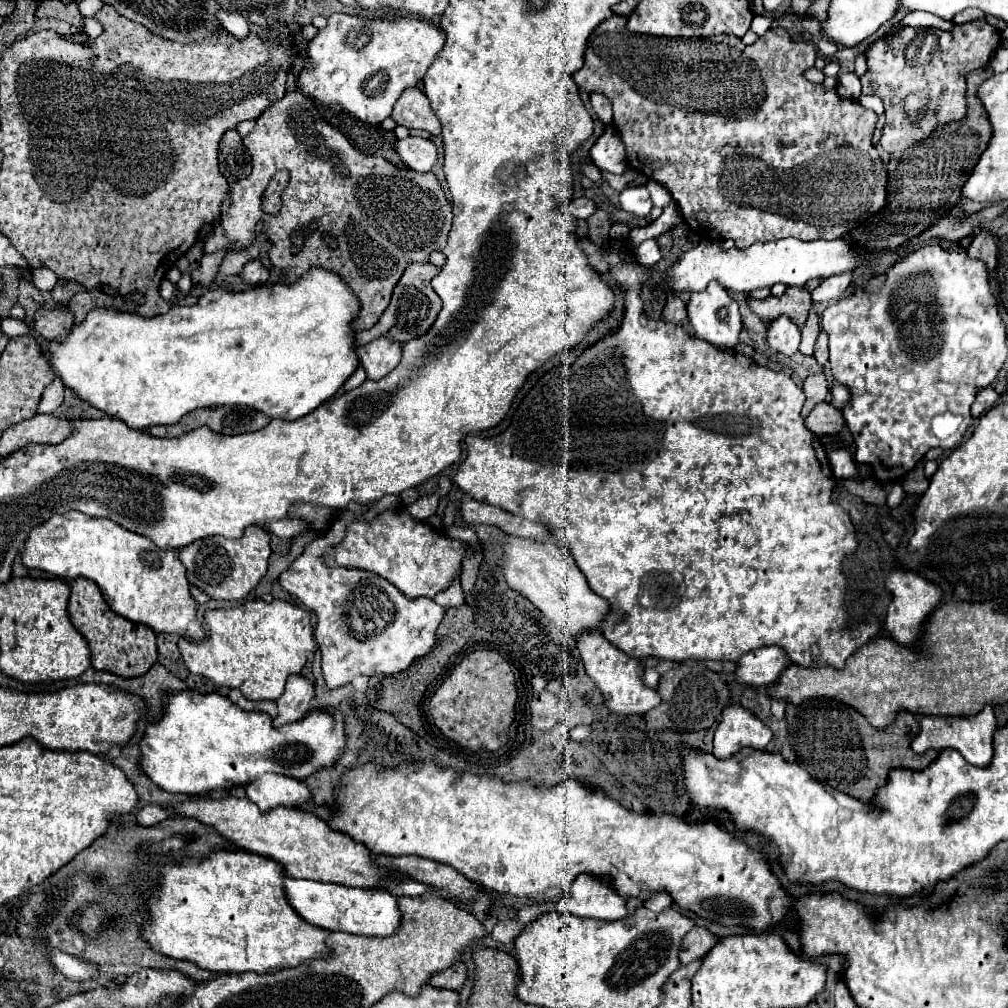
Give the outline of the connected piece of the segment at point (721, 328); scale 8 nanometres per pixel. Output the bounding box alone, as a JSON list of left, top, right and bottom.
[687,282,743,346]

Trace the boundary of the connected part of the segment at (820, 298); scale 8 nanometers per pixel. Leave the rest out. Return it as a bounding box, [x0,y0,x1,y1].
[811,272,853,302]

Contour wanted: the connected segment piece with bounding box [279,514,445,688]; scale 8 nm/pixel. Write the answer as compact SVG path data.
M347 514L347 520L341 520L341 534L327 534L327 536L321 536L321 538L313 540L311 544L307 544L303 554L279 578L281 588L287 590L289 594L293 594L297 600L301 600L305 604L305 608L309 608L317 618L315 638L317 638L317 644L321 650L323 678L329 688L339 688L339 686L351 682L351 678L359 676L359 674L373 676L373 674L397 674L397 672L407 670L411 664L401 664L399 658L401 656L419 656L419 660L421 660L423 656L427 656L435 644L435 632L445 614L445 610L439 604L435 604L433 600L405 598L391 582L387 582L385 578L373 574L373 572L325 566L321 556L327 550L327 544L339 544L343 540L349 518L353 520L355 516Z

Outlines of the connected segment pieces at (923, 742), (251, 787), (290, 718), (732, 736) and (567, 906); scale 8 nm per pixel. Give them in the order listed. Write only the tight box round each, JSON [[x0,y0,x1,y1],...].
[[911,706,997,768],[245,774,311,812],[273,676,315,728],[713,706,771,758],[557,874,627,920]]

